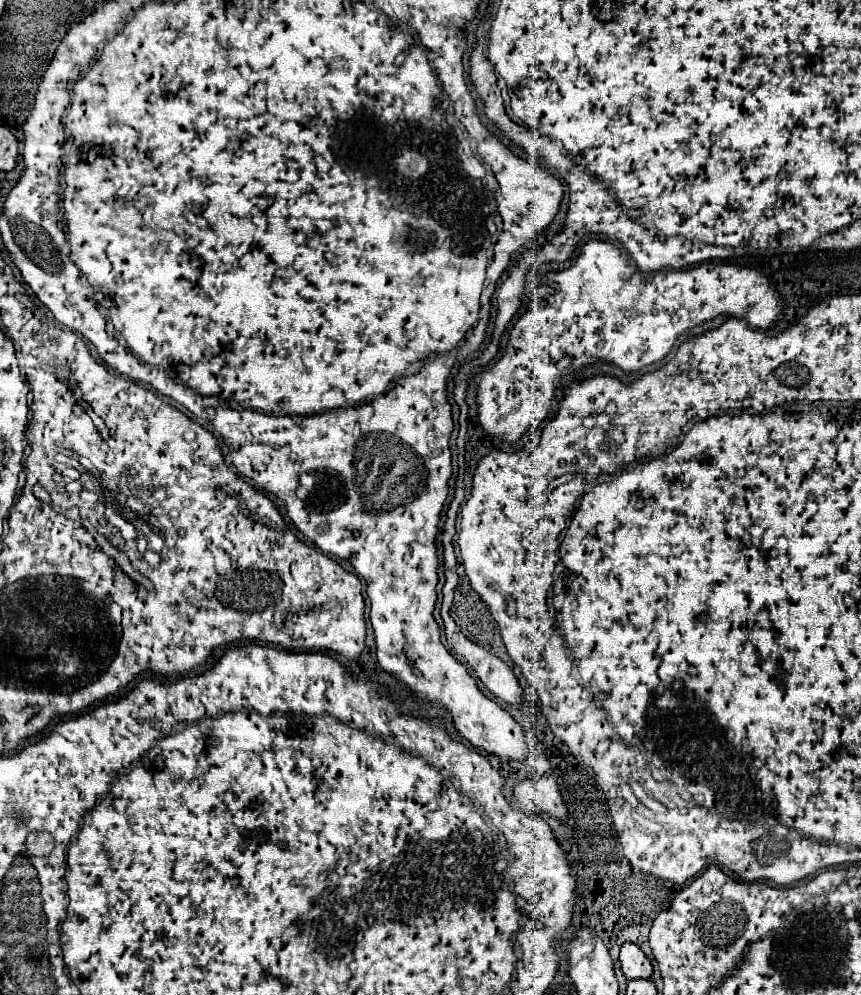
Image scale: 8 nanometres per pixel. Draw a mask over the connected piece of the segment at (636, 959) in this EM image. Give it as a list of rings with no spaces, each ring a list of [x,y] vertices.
[[[624,943],[620,951],[620,965],[628,979],[650,979],[652,965],[644,951],[634,943]]]

